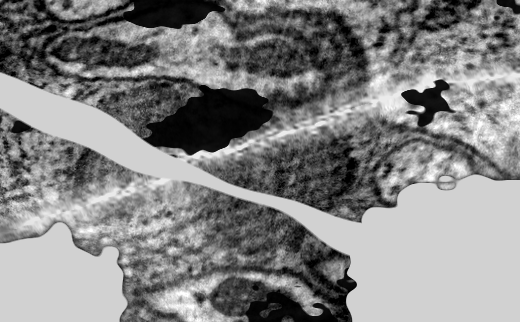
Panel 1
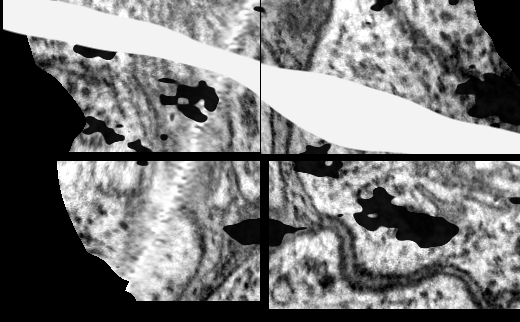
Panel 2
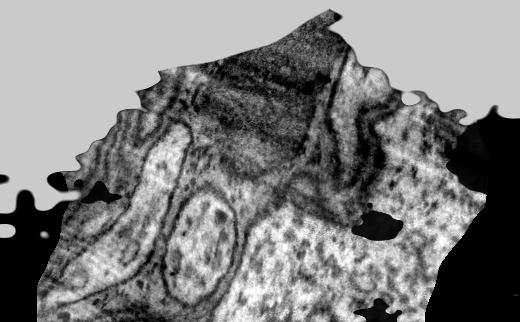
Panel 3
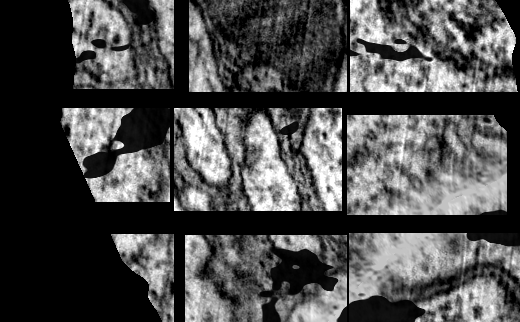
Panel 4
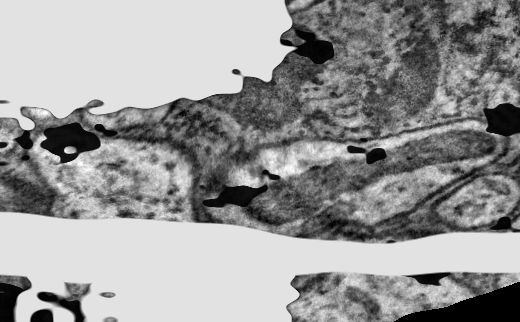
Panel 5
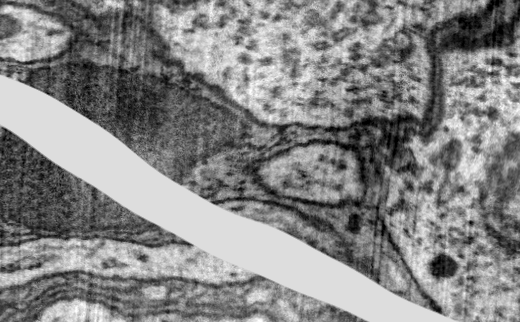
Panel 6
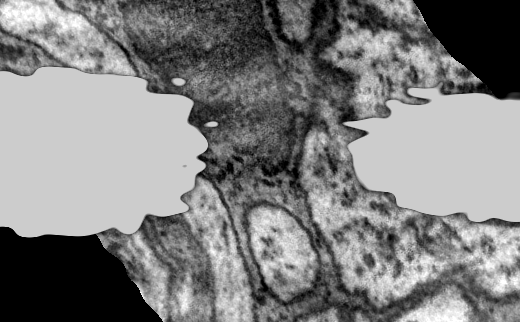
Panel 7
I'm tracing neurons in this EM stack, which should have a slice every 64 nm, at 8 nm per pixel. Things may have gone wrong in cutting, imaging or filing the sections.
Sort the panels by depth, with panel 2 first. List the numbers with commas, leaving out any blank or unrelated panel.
2, 4, 6, 7, 3, 1, 5

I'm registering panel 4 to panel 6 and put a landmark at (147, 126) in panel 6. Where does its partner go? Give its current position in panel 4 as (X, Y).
(288, 27)

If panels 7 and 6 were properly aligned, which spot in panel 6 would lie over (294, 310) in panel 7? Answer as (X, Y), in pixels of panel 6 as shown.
(379, 210)

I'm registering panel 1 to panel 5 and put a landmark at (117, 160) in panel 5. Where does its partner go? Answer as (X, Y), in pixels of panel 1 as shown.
(465, 116)

